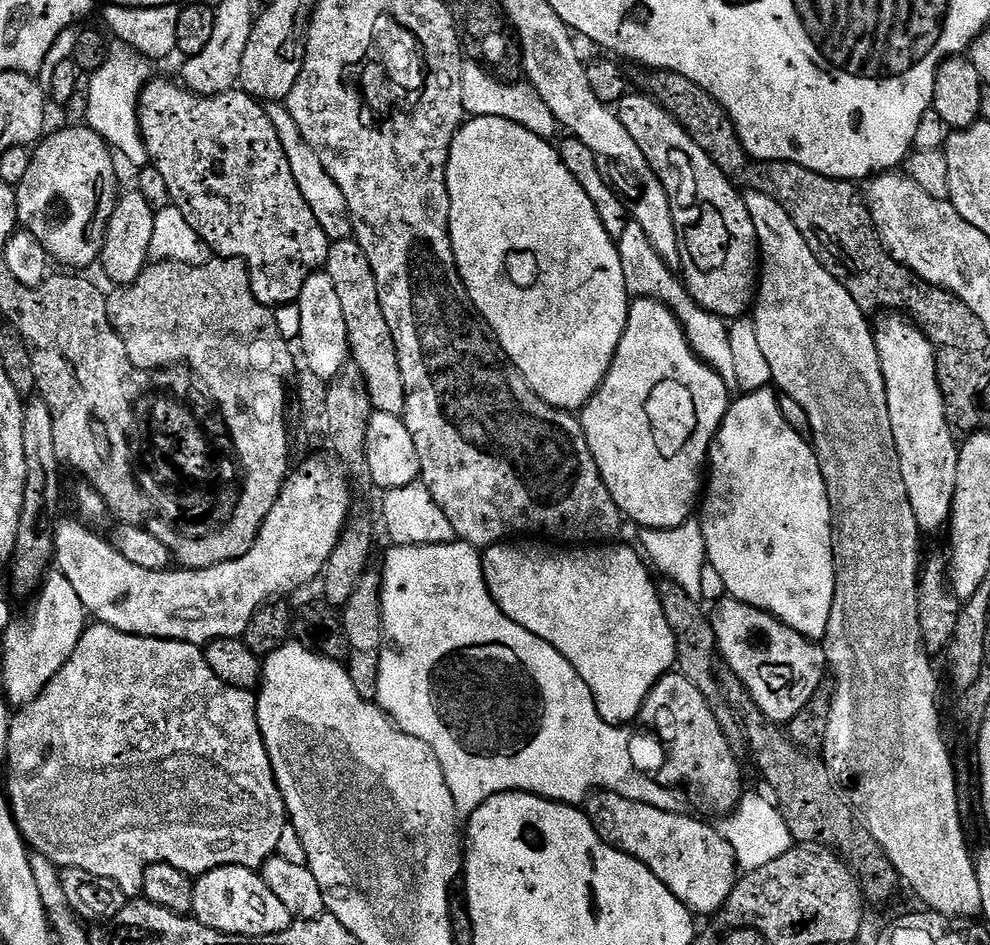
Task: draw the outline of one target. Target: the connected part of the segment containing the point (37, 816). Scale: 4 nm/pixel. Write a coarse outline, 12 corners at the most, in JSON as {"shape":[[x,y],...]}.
{"shape":[[85,627],[12,718],[32,852],[118,882],[263,869],[255,695]]}

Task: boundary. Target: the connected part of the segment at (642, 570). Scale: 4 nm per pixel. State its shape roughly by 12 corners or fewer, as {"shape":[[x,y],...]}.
{"shape":[[624,542],[483,549],[506,618],[550,642],[606,723],[677,667]]}

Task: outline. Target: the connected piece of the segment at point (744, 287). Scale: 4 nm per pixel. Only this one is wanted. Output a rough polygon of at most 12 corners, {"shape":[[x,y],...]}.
{"shape":[[651,96],[618,115],[670,198],[684,287],[743,317],[758,241],[741,189]]}

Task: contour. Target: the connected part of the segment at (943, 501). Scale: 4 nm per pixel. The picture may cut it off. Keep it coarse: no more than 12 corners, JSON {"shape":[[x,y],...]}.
{"shape":[[875,321],[902,482],[921,533],[949,523],[960,449],[936,347]]}

